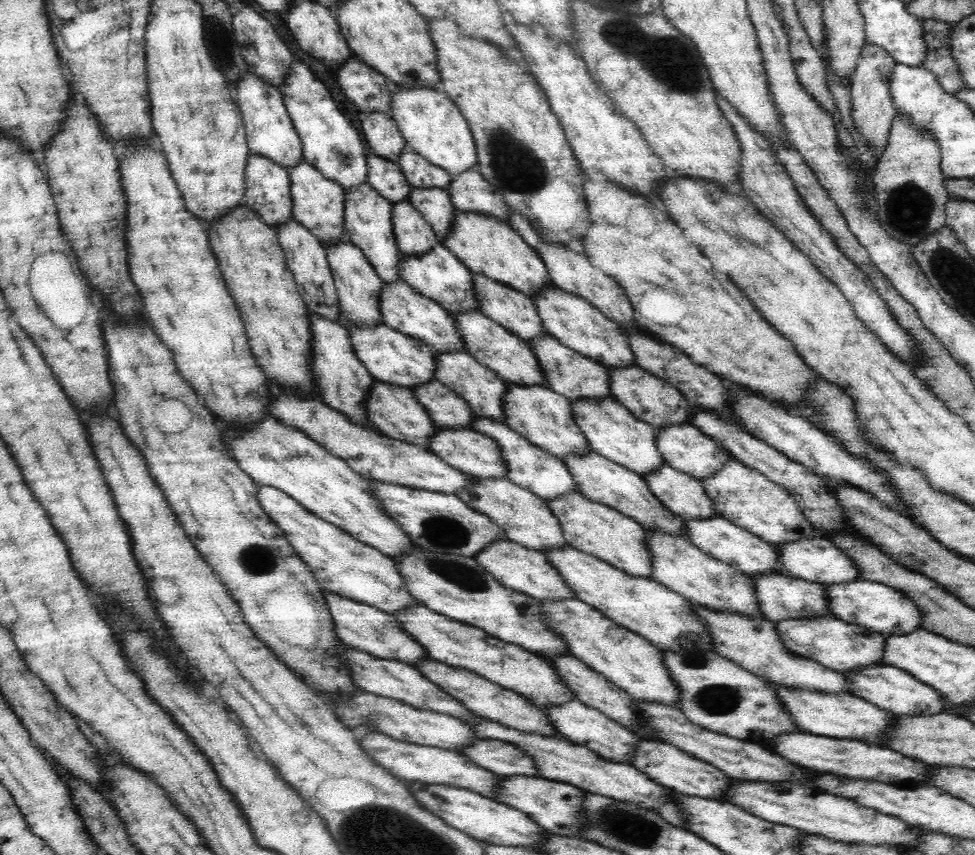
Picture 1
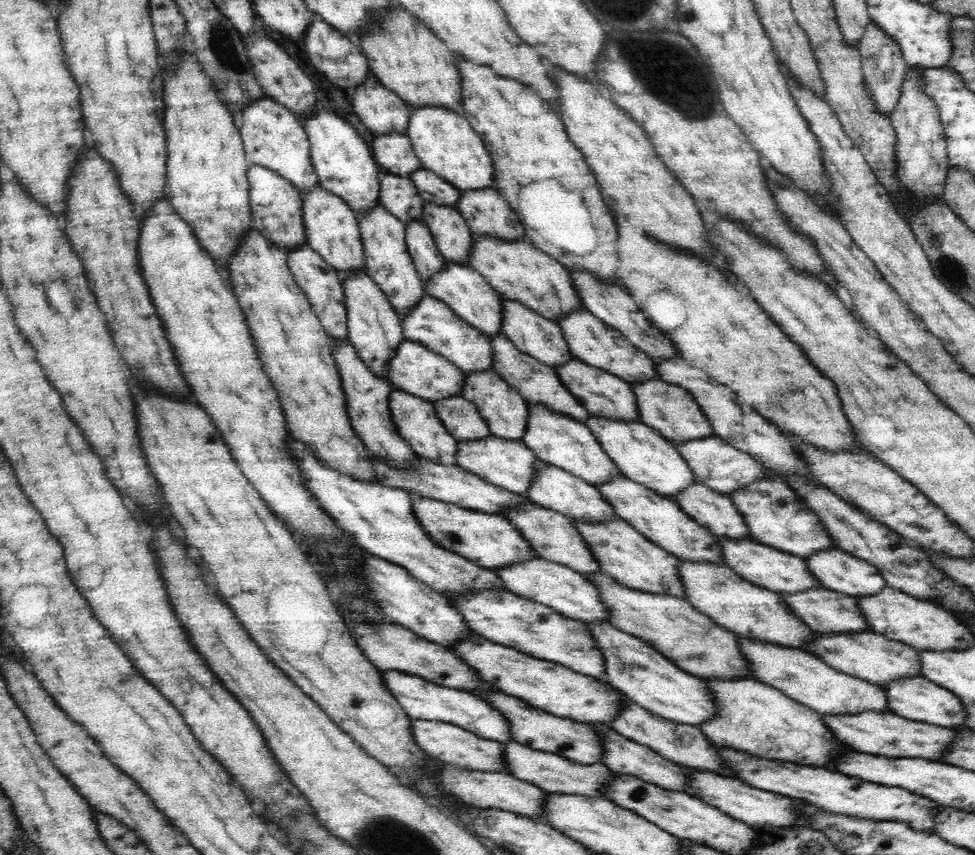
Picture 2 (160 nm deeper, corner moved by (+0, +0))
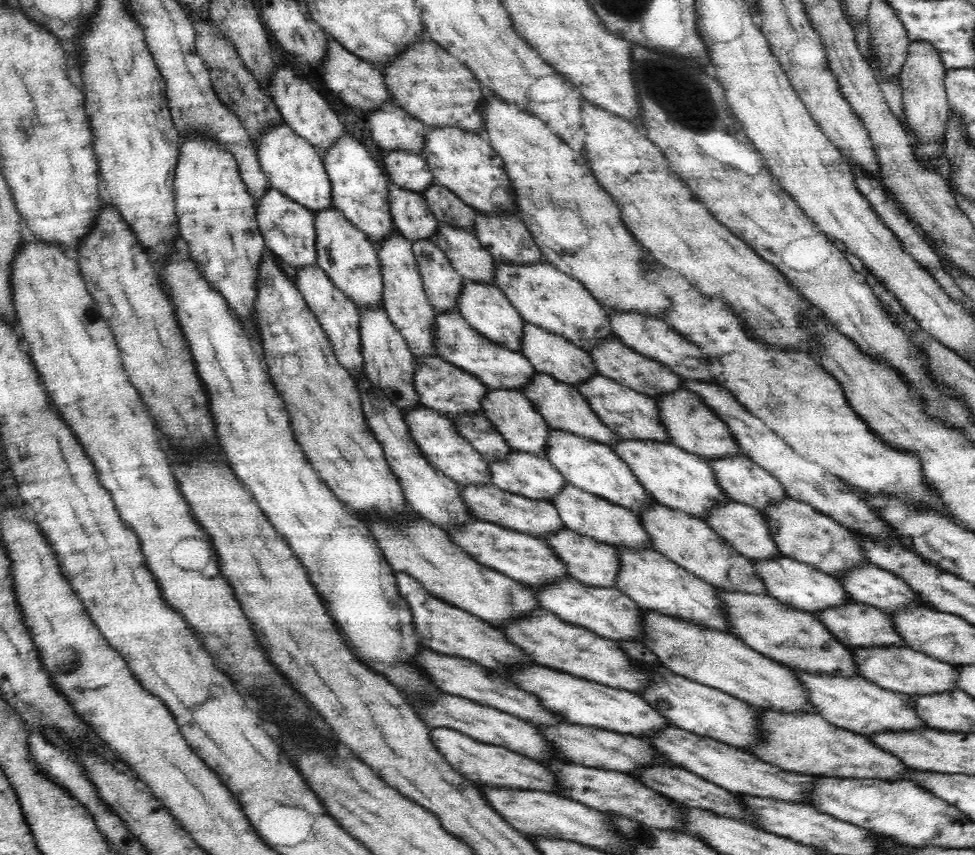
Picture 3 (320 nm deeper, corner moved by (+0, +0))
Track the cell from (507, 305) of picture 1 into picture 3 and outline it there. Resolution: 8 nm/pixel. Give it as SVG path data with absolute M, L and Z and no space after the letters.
M526 323L523 338L523 356L534 365L537 373L548 375L558 382L562 381L562 383L576 388L586 381L591 381L596 375L600 375L589 354L573 346L564 337Z

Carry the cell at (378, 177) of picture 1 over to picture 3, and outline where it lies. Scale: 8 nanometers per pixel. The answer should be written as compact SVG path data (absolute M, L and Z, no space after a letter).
M390 182L389 203L395 229L404 238L413 243L419 240L435 243L439 223L423 194L399 189Z

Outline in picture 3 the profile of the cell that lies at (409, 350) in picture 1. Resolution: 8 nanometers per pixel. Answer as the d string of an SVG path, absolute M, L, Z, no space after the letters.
M415 358L415 387L419 401L450 421L483 415L483 398L490 389L474 375L438 358Z

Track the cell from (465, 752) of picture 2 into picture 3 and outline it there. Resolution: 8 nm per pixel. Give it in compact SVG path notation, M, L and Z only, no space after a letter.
M442 727L431 729L431 739L435 743L435 747L444 755L444 759L448 760L450 766L454 767L467 780L474 781L477 786L493 790L546 792L568 798L564 797L564 793L558 789L556 775L552 775L552 772L548 771L543 764L536 763L518 753L513 753L501 746L477 741L457 730Z

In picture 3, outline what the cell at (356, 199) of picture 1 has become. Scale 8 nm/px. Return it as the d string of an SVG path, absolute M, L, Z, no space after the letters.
M394 231L382 244L376 246L384 276L384 306L392 325L404 337L404 341L414 358L438 358L434 333L436 312L427 300L421 274L419 273L413 242Z

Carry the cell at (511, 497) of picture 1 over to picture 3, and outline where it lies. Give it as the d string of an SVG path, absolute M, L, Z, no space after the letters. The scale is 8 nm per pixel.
M568 528L562 529L559 533L548 535L544 539L548 546L558 554L558 559L564 563L569 574L579 583L596 588L617 588L622 563L620 563L620 554L616 548L582 536Z

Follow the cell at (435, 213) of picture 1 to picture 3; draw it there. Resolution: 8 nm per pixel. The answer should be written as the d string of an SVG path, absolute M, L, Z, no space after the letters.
M440 223L435 232L435 243L449 258L452 268L460 274L464 284L484 283L497 286L495 261L472 231Z

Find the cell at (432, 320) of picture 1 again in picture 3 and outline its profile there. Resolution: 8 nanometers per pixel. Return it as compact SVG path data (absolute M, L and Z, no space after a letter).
M436 313L434 343L439 358L479 378L490 390L522 391L535 377L534 365L523 356L488 341L459 314Z

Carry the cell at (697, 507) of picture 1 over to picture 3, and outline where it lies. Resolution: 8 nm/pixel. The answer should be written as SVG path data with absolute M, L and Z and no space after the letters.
M730 501L711 508L707 523L740 555L752 562L768 562L780 560L784 555L779 551L772 538L771 527L758 509Z

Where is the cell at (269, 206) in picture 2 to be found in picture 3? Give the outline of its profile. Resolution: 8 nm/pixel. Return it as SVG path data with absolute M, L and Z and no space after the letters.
M271 188L256 205L255 215L265 245L281 262L296 269L318 265L315 215L312 211Z

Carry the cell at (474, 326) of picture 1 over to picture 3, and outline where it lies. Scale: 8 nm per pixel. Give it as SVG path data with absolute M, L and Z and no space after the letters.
M536 373L535 377L523 388L526 398L531 400L537 412L544 418L553 431L564 431L576 435L576 437L588 439L589 441L599 442L610 449L622 440L621 436L616 434L610 428L606 427L594 413L589 405L587 398L576 387L558 382L556 379Z

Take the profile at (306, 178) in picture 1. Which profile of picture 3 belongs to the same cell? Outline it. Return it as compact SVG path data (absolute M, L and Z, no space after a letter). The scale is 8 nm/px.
M333 206L314 215L319 267L360 312L383 308L384 276L376 246Z

